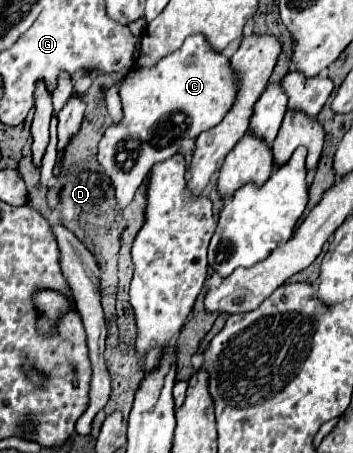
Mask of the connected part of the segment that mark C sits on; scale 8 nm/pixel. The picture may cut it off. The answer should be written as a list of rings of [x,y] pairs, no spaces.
[[[203,34],[189,36],[179,50],[163,56],[151,68],[133,68],[119,86],[123,118],[117,126],[107,128],[103,140],[99,142],[99,156],[97,156],[99,164],[105,168],[105,172],[109,174],[109,178],[113,182],[117,206],[119,208],[127,206],[133,200],[143,178],[149,174],[149,170],[157,162],[163,162],[179,152],[179,142],[185,134],[185,126],[187,126],[187,138],[197,138],[201,132],[213,128],[231,110],[231,106],[235,104],[233,100],[237,98],[237,92],[239,92],[239,74],[231,68],[231,62],[227,56],[223,56],[221,52],[217,52],[209,46],[209,42],[205,40]]]

